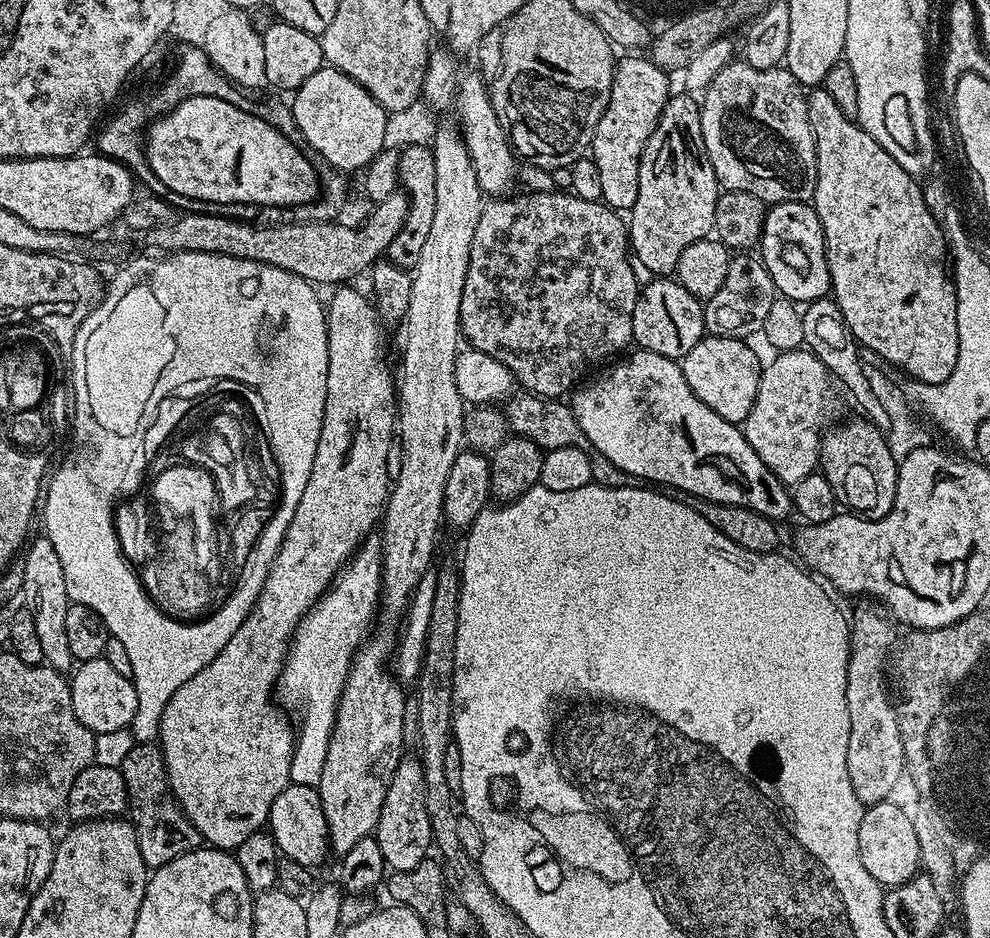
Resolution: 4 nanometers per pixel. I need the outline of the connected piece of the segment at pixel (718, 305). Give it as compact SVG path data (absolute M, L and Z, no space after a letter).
M748 252L737 253L733 255L727 268L726 281L722 284L721 290L705 301L705 331L711 336L743 340L750 338L748 336L754 333L757 335L763 329L767 312L776 299L778 299L776 287L763 261L757 255Z

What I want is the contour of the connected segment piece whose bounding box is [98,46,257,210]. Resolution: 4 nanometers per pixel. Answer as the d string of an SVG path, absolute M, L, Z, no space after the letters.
M191 46L191 48L181 50L180 57L177 58L176 65L172 68L172 73L157 88L152 88L149 92L140 92L137 96L130 97L128 101L125 99L115 109L115 112L117 111L116 121L113 124L105 123L98 132L98 140L100 136L99 155L107 156L124 165L139 183L141 180L148 187L145 189L151 195L160 196L176 210L181 210L188 202L188 199L182 194L174 194L166 186L162 186L162 182L158 182L156 175L148 168L145 145L141 141L139 144L136 140L124 140L124 132L138 131L140 124L145 123L144 125L147 125L153 118L172 111L182 102L186 102L186 98L222 98L222 102L230 102L230 106L238 106L238 110L246 110L246 106L254 106L254 102L257 99L255 95L249 94L233 84L227 76L223 76L216 69L216 65L213 64L212 59L206 52L203 52L197 46Z

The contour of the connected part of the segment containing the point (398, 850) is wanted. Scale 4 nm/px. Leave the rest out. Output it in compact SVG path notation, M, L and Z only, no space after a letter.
M402 758L398 762L394 778L382 802L382 814L376 823L374 835L378 846L382 846L384 863L392 872L414 870L414 866L418 866L418 862L422 862L429 855L434 844L434 833L430 818L426 814L423 768L419 759Z

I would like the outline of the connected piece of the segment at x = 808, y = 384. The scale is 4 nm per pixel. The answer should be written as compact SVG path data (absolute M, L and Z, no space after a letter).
M797 350L781 352L773 357L769 364L767 361L763 365L758 382L758 394L754 398L754 406L750 410L750 414L742 422L742 431L746 442L750 442L750 446L754 446L754 454L758 454L758 458L762 458L762 462L766 462L769 470L783 484L791 486L802 482L802 478L806 478L811 472L817 471L820 463L820 442L826 429L833 423L833 421L831 422L832 403L836 400L836 392L832 389L834 379L831 373L814 353Z

